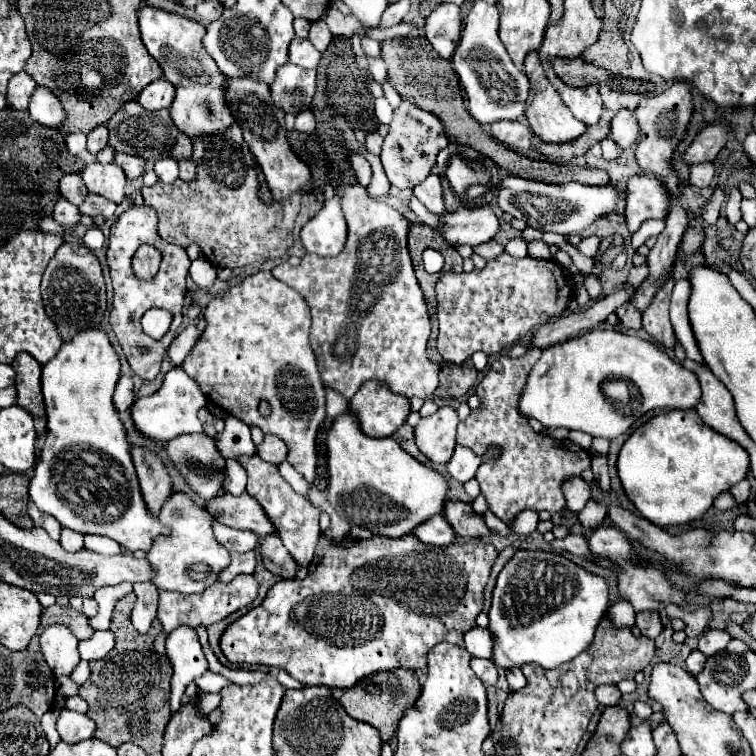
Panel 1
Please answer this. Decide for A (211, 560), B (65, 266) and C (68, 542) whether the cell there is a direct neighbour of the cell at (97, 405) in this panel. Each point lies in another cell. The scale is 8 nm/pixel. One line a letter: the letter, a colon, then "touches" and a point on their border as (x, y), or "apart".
A: touches (161, 535)
B: touches (80, 333)
C: touches (74, 530)

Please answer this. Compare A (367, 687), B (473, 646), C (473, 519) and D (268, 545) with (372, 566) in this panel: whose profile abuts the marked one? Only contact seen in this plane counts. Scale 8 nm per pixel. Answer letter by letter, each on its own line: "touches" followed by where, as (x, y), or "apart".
A: touches (377, 671)
B: touches (465, 633)
C: touches (467, 537)
D: touches (288, 579)

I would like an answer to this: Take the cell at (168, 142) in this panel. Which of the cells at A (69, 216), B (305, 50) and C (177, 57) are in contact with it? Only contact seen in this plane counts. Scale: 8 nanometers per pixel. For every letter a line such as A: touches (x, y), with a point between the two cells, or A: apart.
A: apart
B: apart
C: touches (173, 121)

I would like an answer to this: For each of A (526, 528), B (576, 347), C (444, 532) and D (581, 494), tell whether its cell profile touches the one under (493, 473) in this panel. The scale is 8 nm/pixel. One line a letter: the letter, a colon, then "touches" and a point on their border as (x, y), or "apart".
A: touches (522, 510)
B: touches (525, 387)
C: apart
D: touches (561, 489)

